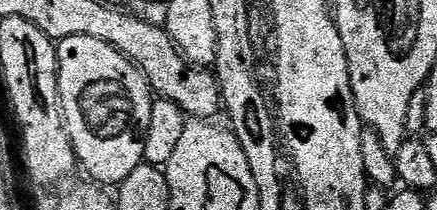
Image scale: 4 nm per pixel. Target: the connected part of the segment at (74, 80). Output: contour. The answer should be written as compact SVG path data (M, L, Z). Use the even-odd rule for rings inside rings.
M71 35L56 42L57 89L61 93L61 112L65 114L65 127L77 156L80 168L90 173L92 180L102 187L120 186L121 182L143 164L147 127L151 127L151 107L154 94L144 73L123 56L115 47L87 35Z

